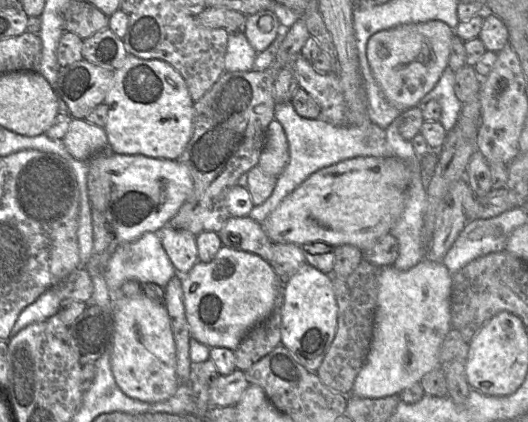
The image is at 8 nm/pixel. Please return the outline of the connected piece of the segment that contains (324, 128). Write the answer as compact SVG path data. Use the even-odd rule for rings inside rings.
M292 102L276 105L275 119L282 125L289 147L289 161L277 178L272 195L261 205L254 205L249 217L260 224L280 202L320 169L357 157L393 158L386 140L386 131L376 124L368 126L334 126L324 119L311 120L299 116Z

